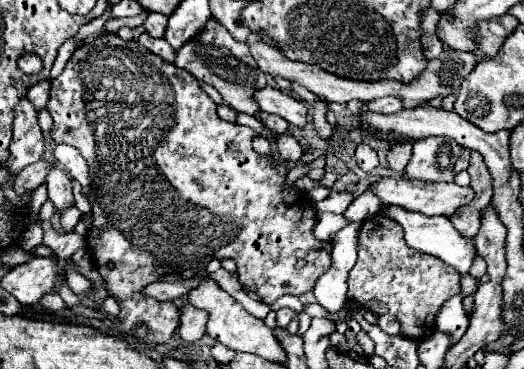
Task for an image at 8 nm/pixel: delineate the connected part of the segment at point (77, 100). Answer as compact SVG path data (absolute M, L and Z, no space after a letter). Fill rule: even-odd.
M100 37L94 41L92 47L78 47L76 55L80 57L80 49L82 49L82 59L72 59L66 63L64 71L52 81L52 91L50 91L50 99L48 99L48 111L54 119L54 127L50 131L52 139L56 143L64 143L64 145L72 145L80 151L80 155L86 159L88 167L90 167L90 193L88 199L92 203L92 227L86 233L86 249L90 251L92 261L98 265L98 273L102 275L102 279L106 281L106 289L110 291L110 295L118 301L120 305L120 313L118 313L118 325L120 325L120 333L122 335L132 335L132 329L136 325L146 325L148 327L148 335L144 339L136 341L140 345L148 345L148 347L156 347L162 343L168 343L174 335L174 331L178 329L178 317L180 317L180 309L170 301L170 303L162 303L158 299L146 297L142 291L146 285L160 281L164 275L168 273L180 273L186 269L204 269L212 259L224 259L224 257L232 257L238 263L238 271L240 271L240 283L256 293L260 297L260 301L264 303L274 303L278 297L282 295L304 295L308 291L314 289L316 279L330 267L332 263L332 241L318 241L314 237L314 225L316 225L316 209L314 203L298 189L286 189L284 181L288 175L286 165L276 163L274 157L270 155L258 155L252 149L252 139L258 135L254 129L250 127L242 127L242 125L234 125L228 121L222 121L216 113L216 103L202 91L202 87L198 85L198 81L184 73L184 69L176 69L176 65L164 63L158 55L150 53L148 49L144 49L144 45L140 45L138 41L122 41L122 39L114 39L108 41L108 37ZM108 261L114 261L114 269L108 269ZM298 261L304 261L304 267L296 267Z

